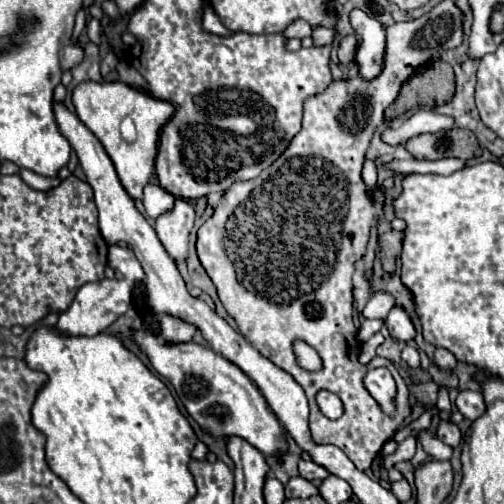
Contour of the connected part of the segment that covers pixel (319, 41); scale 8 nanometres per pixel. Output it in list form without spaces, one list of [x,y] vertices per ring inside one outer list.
[[[318,26],[312,30],[312,39],[314,46],[324,46],[332,43],[334,39],[334,30]]]

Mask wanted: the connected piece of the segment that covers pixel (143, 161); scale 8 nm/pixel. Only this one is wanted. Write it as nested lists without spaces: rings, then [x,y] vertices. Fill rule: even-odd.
[[[83,82],[73,90],[73,104],[75,104],[79,120],[99,138],[105,152],[113,160],[125,192],[133,200],[141,200],[143,188],[149,184],[155,170],[159,130],[173,116],[175,106],[167,100],[157,100],[145,92],[139,92],[123,82],[101,82],[101,84]],[[127,116],[133,118],[135,128],[137,128],[135,142],[125,142],[119,134],[119,124]]]

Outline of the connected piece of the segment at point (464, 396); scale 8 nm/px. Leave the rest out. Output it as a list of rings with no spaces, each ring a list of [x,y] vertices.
[[[461,390],[457,400],[455,400],[455,406],[469,420],[475,420],[485,412],[483,394],[481,392],[473,392],[473,390]]]

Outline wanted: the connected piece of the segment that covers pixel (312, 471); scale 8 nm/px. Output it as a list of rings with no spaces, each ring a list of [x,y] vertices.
[[[299,460],[299,474],[301,474],[303,478],[311,480],[311,482],[319,482],[319,480],[323,480],[323,478],[329,476],[329,472],[327,472],[323,466],[315,464],[313,460],[311,460],[311,462]]]

